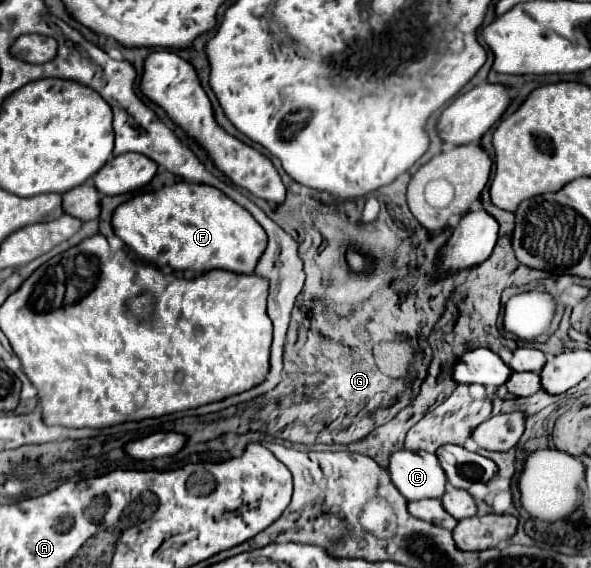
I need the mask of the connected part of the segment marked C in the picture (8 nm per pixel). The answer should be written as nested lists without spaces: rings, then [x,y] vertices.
[[[398,450],[390,456],[388,470],[394,486],[408,502],[442,498],[446,490],[446,474],[436,454]]]

